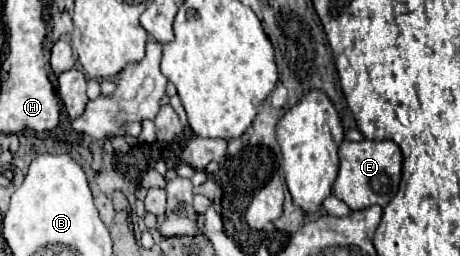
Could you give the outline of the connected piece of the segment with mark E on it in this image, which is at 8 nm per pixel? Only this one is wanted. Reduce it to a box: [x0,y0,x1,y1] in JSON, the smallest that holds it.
[333,139,403,211]

